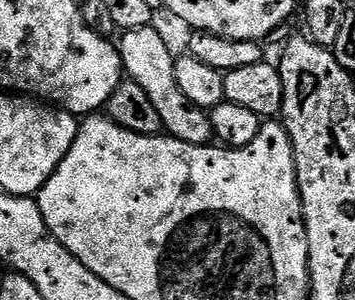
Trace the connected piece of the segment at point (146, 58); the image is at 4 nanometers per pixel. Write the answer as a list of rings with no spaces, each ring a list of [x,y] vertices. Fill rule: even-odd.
[[[145,25],[139,29],[128,29],[121,34],[122,41],[117,42],[118,54],[122,56],[122,68],[125,76],[136,82],[148,95],[148,100],[156,107],[160,115],[163,130],[169,136],[187,141],[193,145],[205,145],[215,140],[210,122],[210,114],[201,109],[176,84],[176,53],[170,50],[170,45],[154,30]]]

